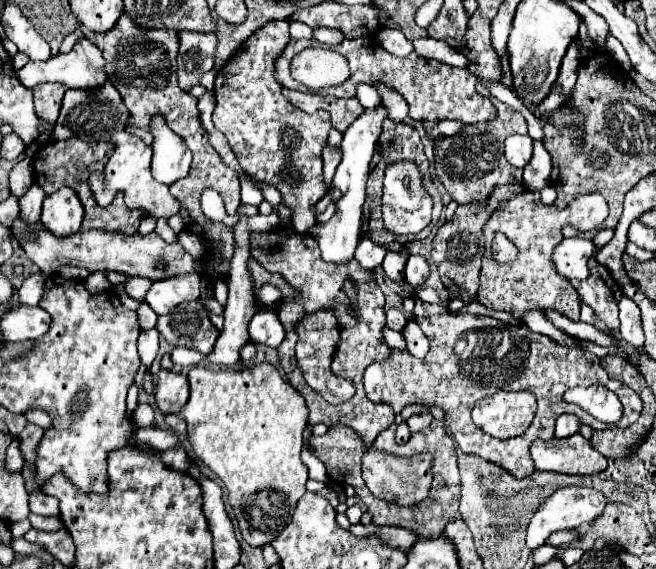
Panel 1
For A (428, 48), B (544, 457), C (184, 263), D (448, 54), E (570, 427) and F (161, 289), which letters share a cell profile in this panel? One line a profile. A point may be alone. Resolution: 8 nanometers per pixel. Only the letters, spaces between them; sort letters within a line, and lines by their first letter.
A D
B
C
E
F

